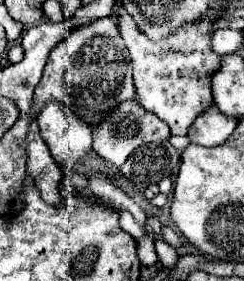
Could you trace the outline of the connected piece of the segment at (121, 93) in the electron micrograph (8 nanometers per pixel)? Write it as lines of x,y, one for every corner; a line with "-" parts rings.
109,17
71,29
71,33
49,53
45,73
35,89
33,117
37,117
45,101
57,99
73,109
77,117
95,127
103,113
115,109
121,101
135,97
129,61
129,51
121,41
117,25

